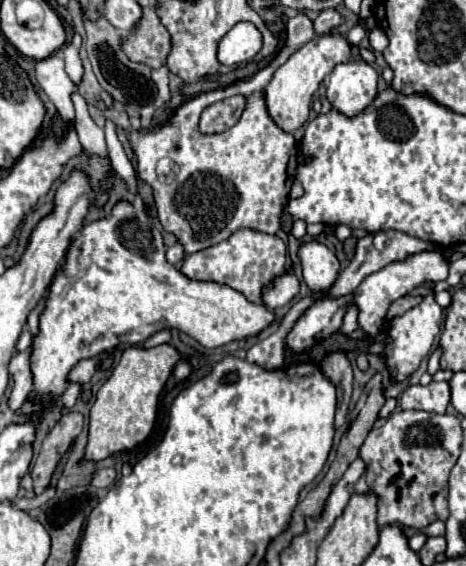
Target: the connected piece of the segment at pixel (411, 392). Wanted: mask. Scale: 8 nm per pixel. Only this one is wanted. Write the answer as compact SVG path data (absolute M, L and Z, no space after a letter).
M430 382L428 386L416 384L408 386L404 394L400 396L400 406L404 410L416 408L416 410L426 410L426 412L444 412L450 402L450 388L448 382Z

